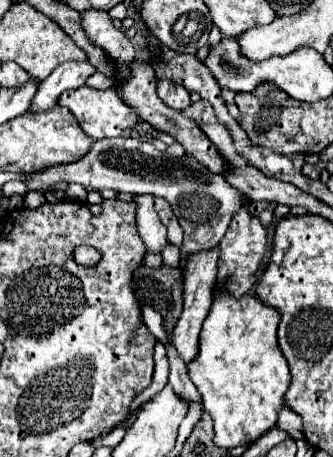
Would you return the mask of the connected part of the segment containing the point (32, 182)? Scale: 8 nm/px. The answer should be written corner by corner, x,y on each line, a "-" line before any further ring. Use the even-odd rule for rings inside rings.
115,137
115,139
101,139
95,141
89,153
65,165
57,165
40,172
21,173
23,183
29,190
52,190
57,184
79,183
91,189
113,189
119,193
151,193
155,197
163,197
171,203
181,227
185,231
185,241
181,247
181,265
185,263
185,255
191,255
201,249
215,247
227,231
231,217
251,203
247,195
243,195
237,187
229,185
223,175
211,175
197,159
187,155
173,159
159,151
149,141
139,141
133,137

